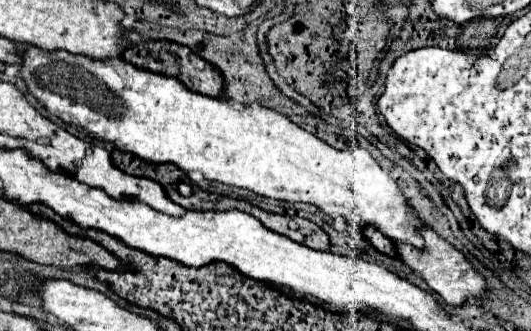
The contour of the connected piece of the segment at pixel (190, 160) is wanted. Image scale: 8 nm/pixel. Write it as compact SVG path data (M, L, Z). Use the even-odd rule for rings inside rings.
M26 45L22 51L20 77L26 83L30 95L38 99L42 107L46 107L52 115L60 117L64 123L86 129L92 137L100 141L112 143L120 151L128 151L144 161L152 163L174 163L182 171L200 171L210 181L220 181L234 187L250 189L258 195L282 201L304 201L318 205L330 217L346 217L348 227L360 231L364 225L374 225L388 239L396 241L398 257L416 273L420 273L428 287L442 295L442 299L450 305L462 305L470 295L478 297L486 291L484 277L472 269L466 257L448 241L444 241L432 229L422 227L420 235L426 245L422 247L422 237L418 235L420 221L412 219L412 207L406 203L404 195L398 191L396 181L382 171L382 167L374 161L374 157L360 147L350 151L338 151L328 143L314 137L310 131L298 127L288 117L278 111L264 109L258 105L236 105L228 99L214 99L184 87L178 79L150 73L144 69L126 63L126 59L92 59L66 51L46 51L36 45Z

